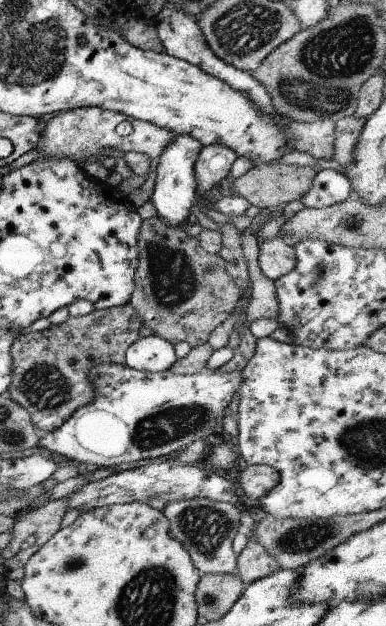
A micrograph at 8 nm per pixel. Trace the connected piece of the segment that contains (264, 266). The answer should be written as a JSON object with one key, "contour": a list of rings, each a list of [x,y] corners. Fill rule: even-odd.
{"contour":[[[278,235],[275,238],[267,238],[265,241],[261,240],[260,242],[257,242],[256,237],[256,247],[258,248],[257,264],[259,270],[264,277],[267,277],[273,282],[279,277],[291,272],[291,269],[295,266],[293,244],[283,240]]]}

